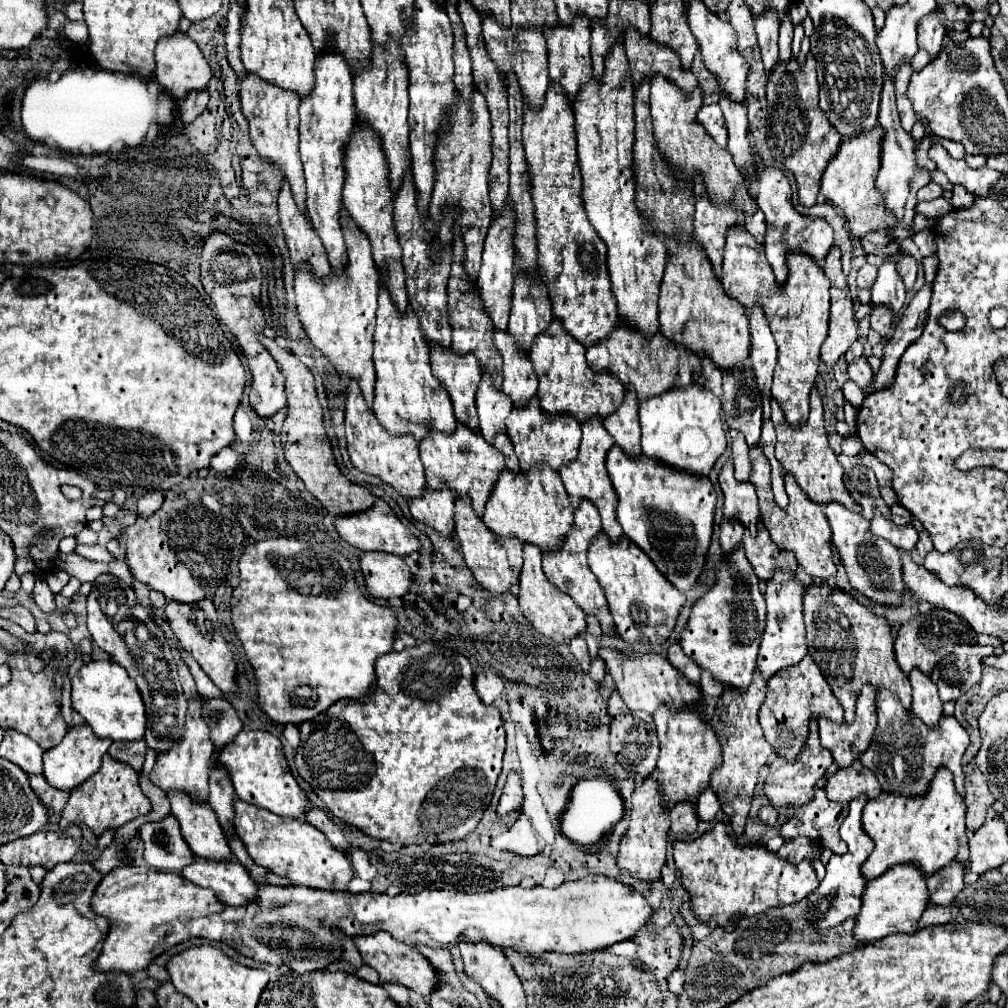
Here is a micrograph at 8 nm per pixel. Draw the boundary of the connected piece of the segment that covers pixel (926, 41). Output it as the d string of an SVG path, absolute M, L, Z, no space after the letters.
M935 10L931 14L927 14L921 24L919 24L919 32L917 32L917 42L919 48L923 48L931 60L941 52L941 44L943 44L943 36L945 36L945 26L941 22L945 14L941 10Z

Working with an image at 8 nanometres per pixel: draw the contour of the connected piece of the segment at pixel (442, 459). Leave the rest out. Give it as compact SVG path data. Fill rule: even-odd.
M457 424L457 430L453 434L429 432L421 440L419 450L425 466L427 488L431 490L451 488L457 492L457 496L469 496L475 514L481 518L485 504L489 500L489 494L493 492L493 486L505 468L503 454L493 444L489 444L481 434L473 434L463 424Z

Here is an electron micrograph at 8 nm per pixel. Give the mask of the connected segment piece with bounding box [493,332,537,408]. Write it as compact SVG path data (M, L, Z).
M495 332L493 344L503 356L503 392L513 400L515 408L529 404L537 394L537 376L529 356L517 348L515 338L507 332Z

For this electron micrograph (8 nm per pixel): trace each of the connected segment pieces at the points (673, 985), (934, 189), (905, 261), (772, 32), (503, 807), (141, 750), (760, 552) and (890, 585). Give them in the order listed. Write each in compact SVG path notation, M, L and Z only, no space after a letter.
M677 969L667 978L667 990L673 992L675 996L679 996L683 992L683 982L685 982L685 974L683 974L683 970Z
M929 182L929 184L927 184L925 188L921 188L919 194L917 194L919 200L921 200L921 198L939 198L939 196L943 196L943 188L937 186L935 182Z
M901 258L899 264L897 264L901 276L903 276L903 282L905 282L905 288L911 290L913 284L915 284L915 276L917 276L917 262L913 258Z
M767 10L765 14L757 16L755 20L755 32L757 32L757 44L761 50L761 60L765 66L765 72L771 74L773 66L777 64L777 38L779 38L779 20L775 10Z
M511 774L505 788L503 788L503 796L501 796L501 802L497 806L497 814L499 816L505 816L513 810L519 810L523 804L523 792L521 792L521 784L517 780L517 774Z
M145 740L113 742L109 748L109 756L123 762L123 764L129 764L131 768L135 768L139 772L143 766L143 760L145 760L145 750L147 750Z
M759 524L759 536L755 540L743 540L745 556L749 558L749 564L753 566L753 572L759 580L767 582L773 578L775 570L781 566L781 550L769 540L769 532Z
M837 502L825 504L825 514L831 524L833 532L833 544L835 544L835 558L839 564L845 566L845 572L849 576L849 584L869 598L875 604L885 604L885 606L901 606L903 604L903 594L905 594L905 582L901 578L901 556L897 548L885 538L877 538L869 530L869 520L865 520L861 514L855 514L847 510L845 506Z

